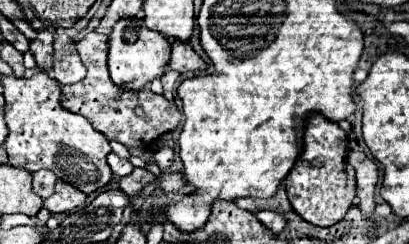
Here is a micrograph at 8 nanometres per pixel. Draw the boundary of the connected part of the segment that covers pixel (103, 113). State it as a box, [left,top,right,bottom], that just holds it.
[60,33,182,147]

